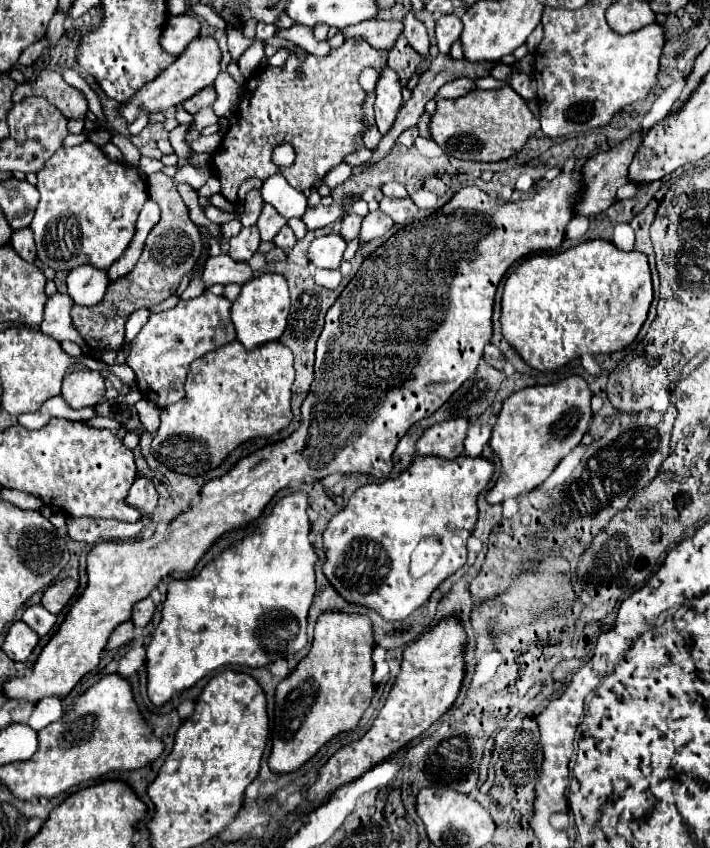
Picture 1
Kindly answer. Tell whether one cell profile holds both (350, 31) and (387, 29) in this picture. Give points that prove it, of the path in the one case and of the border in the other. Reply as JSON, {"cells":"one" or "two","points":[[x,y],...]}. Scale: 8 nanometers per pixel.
{"cells":"one","points":[[368,25]]}

